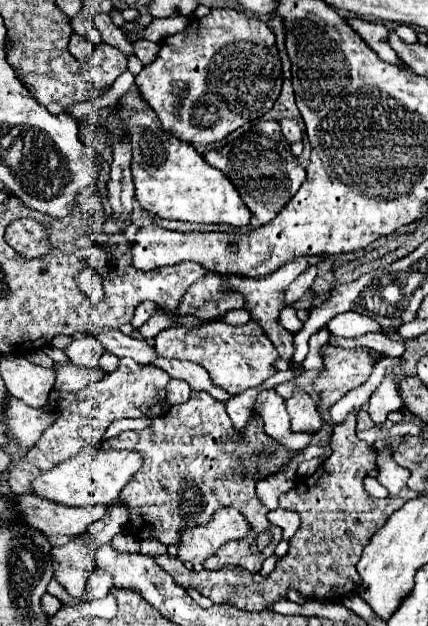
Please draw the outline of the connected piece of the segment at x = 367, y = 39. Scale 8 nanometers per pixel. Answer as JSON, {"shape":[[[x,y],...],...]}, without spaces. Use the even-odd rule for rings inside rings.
{"shape":[[[348,19],[348,25],[364,39],[364,43],[376,53],[380,55],[384,61],[398,65],[402,69],[408,69],[408,65],[404,65],[400,61],[400,57],[394,53],[394,49],[388,45],[388,29],[382,23],[374,23],[374,21],[364,21],[364,19]]]}

